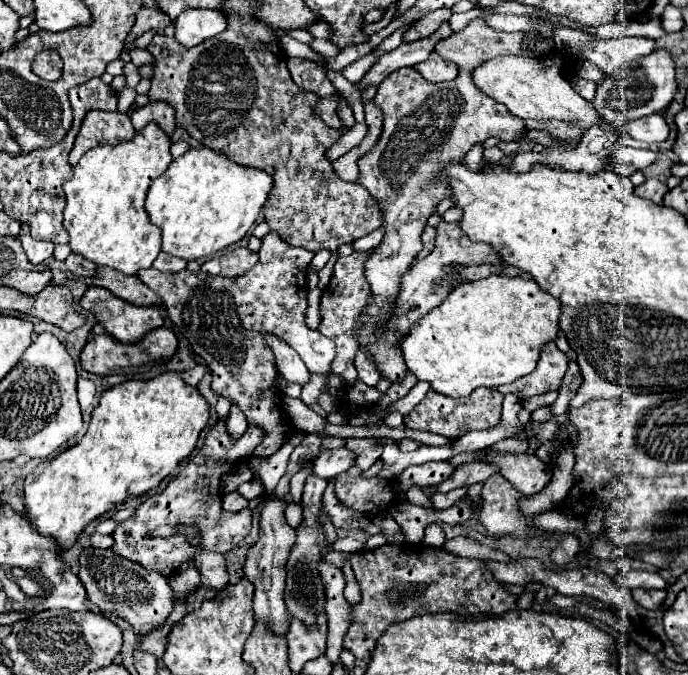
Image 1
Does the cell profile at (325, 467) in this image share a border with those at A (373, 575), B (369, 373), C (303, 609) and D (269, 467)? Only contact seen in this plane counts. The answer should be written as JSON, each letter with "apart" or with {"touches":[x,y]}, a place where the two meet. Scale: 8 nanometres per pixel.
{"A":"apart","B":"apart","C":{"touches":[319,476]},"D":"apart"}

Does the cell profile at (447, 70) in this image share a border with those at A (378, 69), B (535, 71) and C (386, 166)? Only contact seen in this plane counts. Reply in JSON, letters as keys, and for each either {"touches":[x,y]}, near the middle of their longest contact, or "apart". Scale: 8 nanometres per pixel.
{"A":{"touches":[424,60]},"B":"apart","C":{"touches":[443,81]}}

